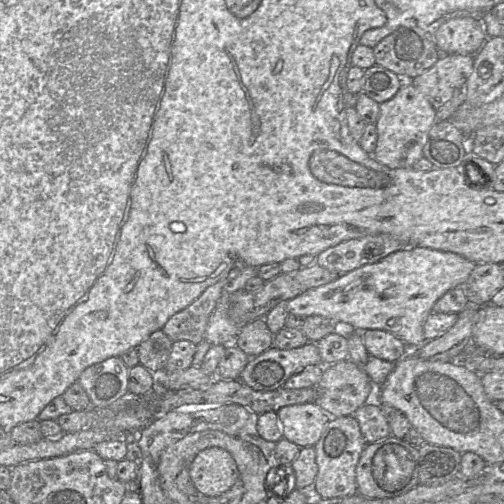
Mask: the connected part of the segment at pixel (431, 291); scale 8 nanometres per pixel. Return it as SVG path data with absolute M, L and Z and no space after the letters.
M421 246L408 247L393 252L376 263L340 275L326 285L306 290L287 301L287 311L302 318L314 315L331 318L340 324L339 328L345 333L373 329L388 331L401 339L409 350L417 349L426 342L423 327L435 302L447 291L463 285L476 265L453 252Z

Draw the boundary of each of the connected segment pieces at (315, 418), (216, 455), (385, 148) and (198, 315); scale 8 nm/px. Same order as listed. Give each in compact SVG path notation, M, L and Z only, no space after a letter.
M315 402L285 406L277 412L282 436L302 447L314 447L331 417Z
M210 447L197 454L190 467L190 477L196 489L208 497L218 497L239 479L232 455L219 447Z
M404 82L402 88L392 99L379 105L380 115L375 123L378 138L373 157L390 169L411 168L423 157L423 148L428 133L438 121L433 106L409 82Z
M219 281L204 292L188 307L174 314L161 329L174 342L191 341L198 345L205 336L211 314L222 296L223 281Z

